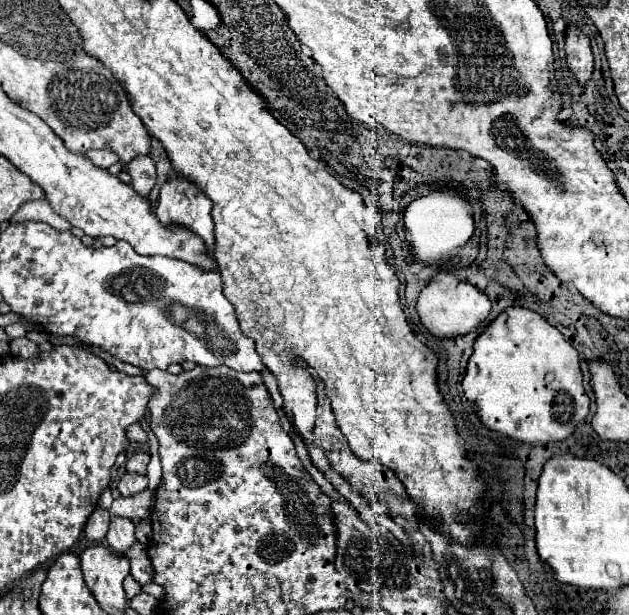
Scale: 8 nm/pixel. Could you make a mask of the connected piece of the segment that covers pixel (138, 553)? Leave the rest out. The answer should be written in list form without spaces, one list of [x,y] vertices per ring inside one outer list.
[[[135,545],[129,553],[127,553],[127,559],[131,561],[131,575],[133,579],[145,587],[149,583],[153,583],[153,577],[155,577],[155,571],[153,571],[153,565],[147,557],[147,551],[143,549],[143,545]]]

